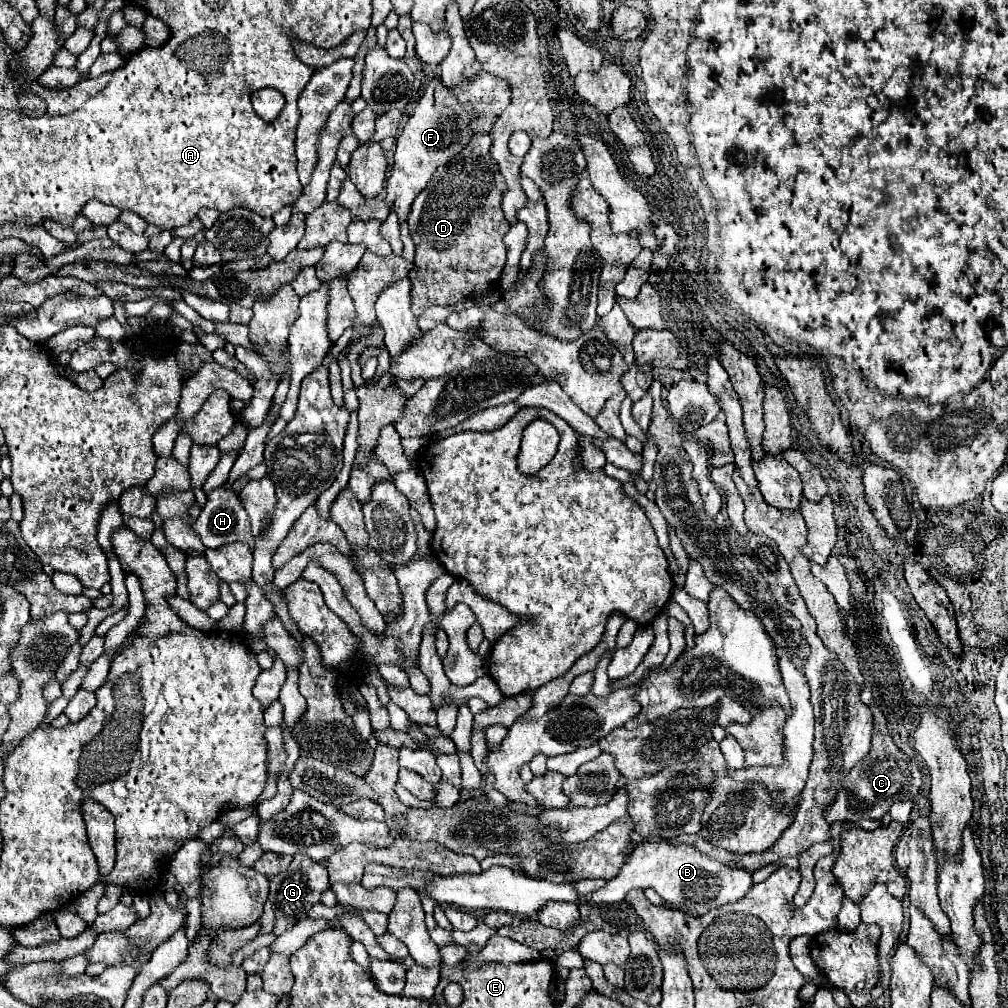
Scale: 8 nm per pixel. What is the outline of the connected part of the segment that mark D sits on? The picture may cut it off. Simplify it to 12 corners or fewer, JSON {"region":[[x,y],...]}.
{"region":[[488,133],[412,203],[412,311],[498,289],[510,225]]}

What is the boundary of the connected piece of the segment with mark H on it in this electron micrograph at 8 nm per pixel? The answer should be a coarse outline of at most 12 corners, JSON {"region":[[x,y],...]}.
{"region":[[230,485],[210,491],[194,521],[206,547],[242,541],[248,513]]}

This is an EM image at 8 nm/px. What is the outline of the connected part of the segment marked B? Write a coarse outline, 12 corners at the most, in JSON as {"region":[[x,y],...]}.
{"region":[[652,839],[586,899],[610,905],[652,887],[702,917],[744,899],[752,873],[690,845]]}

